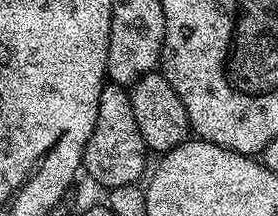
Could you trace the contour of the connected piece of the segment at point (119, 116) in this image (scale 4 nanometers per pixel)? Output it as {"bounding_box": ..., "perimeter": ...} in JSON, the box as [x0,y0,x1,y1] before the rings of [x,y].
{"bounding_box":[82,84,148,186],"perimeter":[[[107,84],[100,92],[100,108],[96,112],[96,128],[84,148],[82,168],[102,186],[133,186],[143,181],[148,151],[140,128],[136,128],[136,116],[132,113],[130,91],[125,86]]]}

